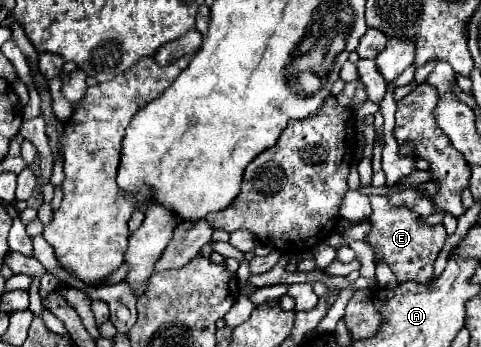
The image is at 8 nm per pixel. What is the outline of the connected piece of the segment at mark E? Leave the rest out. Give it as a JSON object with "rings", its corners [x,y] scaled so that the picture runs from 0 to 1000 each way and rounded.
{"rings":[[[771,562],[767,571],[773,617],[765,628],[769,669],[761,674],[761,697],[778,720],[778,749],[802,755],[832,818],[852,813],[852,807],[869,818],[890,818],[890,807],[898,801],[902,749],[927,692],[927,657],[919,646],[886,651],[873,617],[865,617],[848,594],[815,594],[807,582],[807,565]]]}

